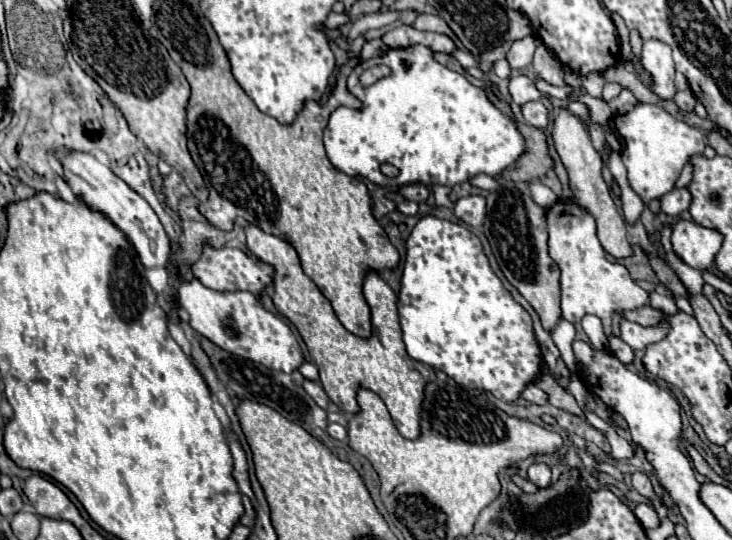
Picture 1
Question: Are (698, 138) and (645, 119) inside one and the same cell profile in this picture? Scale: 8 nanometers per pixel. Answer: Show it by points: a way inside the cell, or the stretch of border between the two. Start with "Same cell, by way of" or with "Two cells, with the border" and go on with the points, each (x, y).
Same cell, by way of (668, 137)

